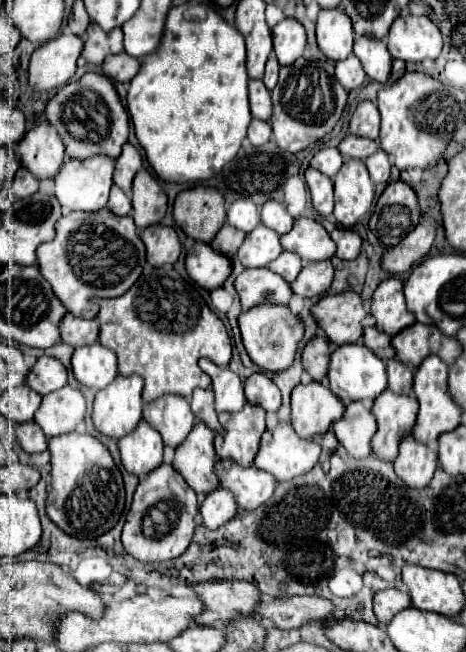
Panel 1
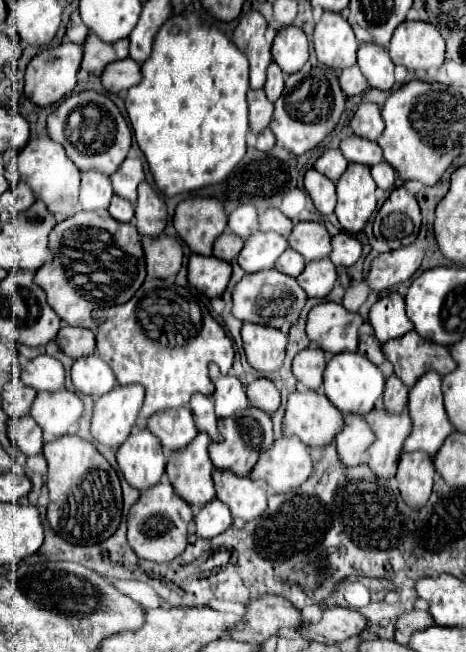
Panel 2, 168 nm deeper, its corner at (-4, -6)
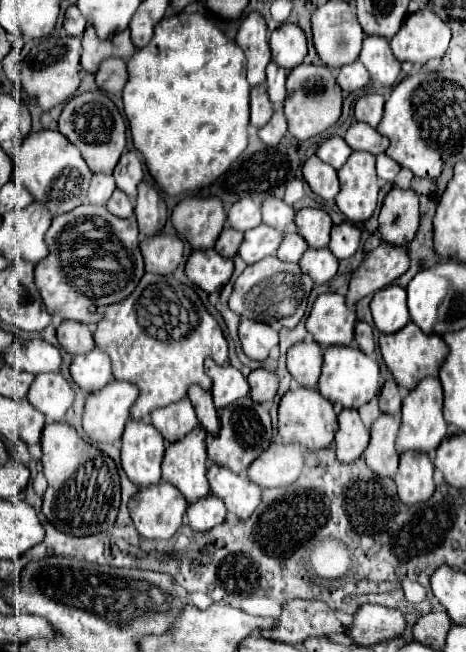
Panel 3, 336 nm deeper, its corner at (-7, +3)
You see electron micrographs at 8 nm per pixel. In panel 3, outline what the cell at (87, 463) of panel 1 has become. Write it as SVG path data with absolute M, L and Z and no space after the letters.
M63 422L47 424L43 428L41 446L43 474L49 482L43 496L45 518L57 530L71 536L91 536L109 530L115 524L121 502L121 486L115 462L93 444L87 444L73 426Z

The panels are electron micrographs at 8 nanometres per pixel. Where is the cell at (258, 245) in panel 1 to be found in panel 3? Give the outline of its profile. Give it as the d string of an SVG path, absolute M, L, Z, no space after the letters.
M259 224L255 230L247 230L239 248L239 256L245 264L255 264L267 256L275 256L283 234L267 224Z

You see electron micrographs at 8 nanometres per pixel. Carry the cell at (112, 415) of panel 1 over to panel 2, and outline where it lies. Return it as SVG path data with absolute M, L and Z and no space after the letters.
M116 385L112 391L102 395L94 403L90 421L92 437L106 447L118 449L120 443L124 443L124 439L130 435L142 401L144 387L140 385Z

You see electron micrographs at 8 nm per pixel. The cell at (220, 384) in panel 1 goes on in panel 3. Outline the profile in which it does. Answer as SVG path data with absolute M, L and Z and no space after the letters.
M207 358L205 372L213 380L211 394L213 394L213 402L217 408L223 408L223 406L249 394L249 384L247 384L245 376L237 368L233 368L231 364L217 366L211 358Z

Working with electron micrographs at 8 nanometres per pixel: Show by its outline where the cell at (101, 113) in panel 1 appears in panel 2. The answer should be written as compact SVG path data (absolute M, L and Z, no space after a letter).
M96 91L68 95L48 117L48 133L64 147L66 155L82 173L100 171L104 175L112 175L126 159L132 143L132 133L118 107L110 97Z

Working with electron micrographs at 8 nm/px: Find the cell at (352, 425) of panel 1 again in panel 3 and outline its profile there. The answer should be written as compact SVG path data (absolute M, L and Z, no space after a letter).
M341 410L339 412L339 430L335 434L335 450L339 462L357 460L369 444L369 430L359 418L357 410Z

